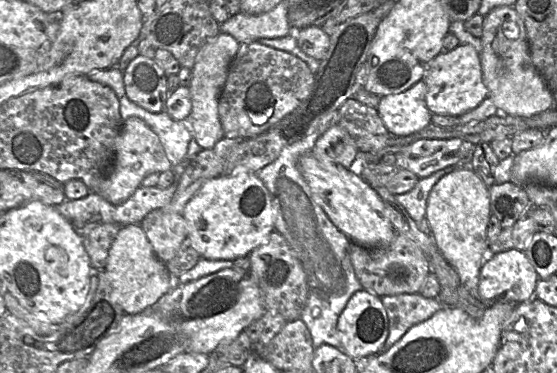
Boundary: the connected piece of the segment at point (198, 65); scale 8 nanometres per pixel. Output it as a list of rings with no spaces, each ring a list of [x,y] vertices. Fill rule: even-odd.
[[[220,33],[201,48],[191,69],[192,78],[189,85],[192,102],[191,123],[186,123],[186,121],[181,123],[190,130],[192,138],[203,150],[213,148],[225,137],[219,117],[219,99],[227,79],[229,66],[239,47],[240,43],[232,35]]]

